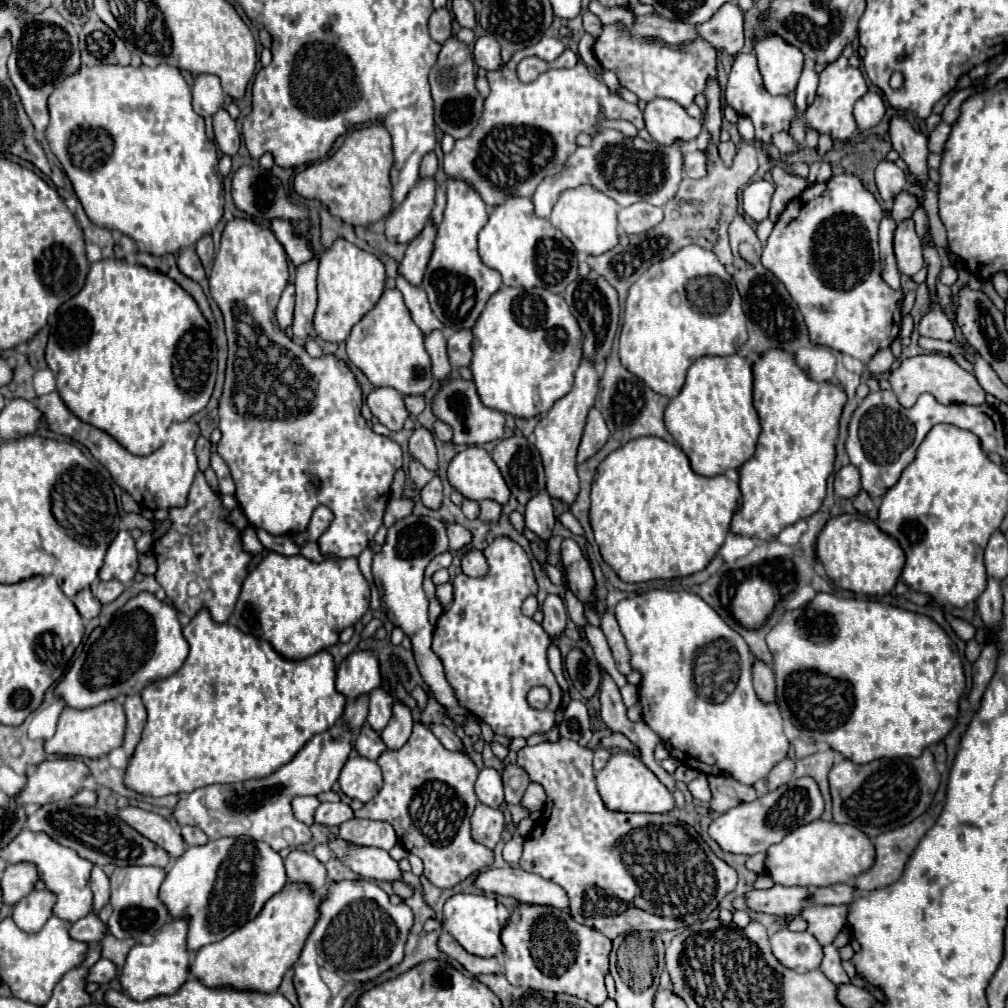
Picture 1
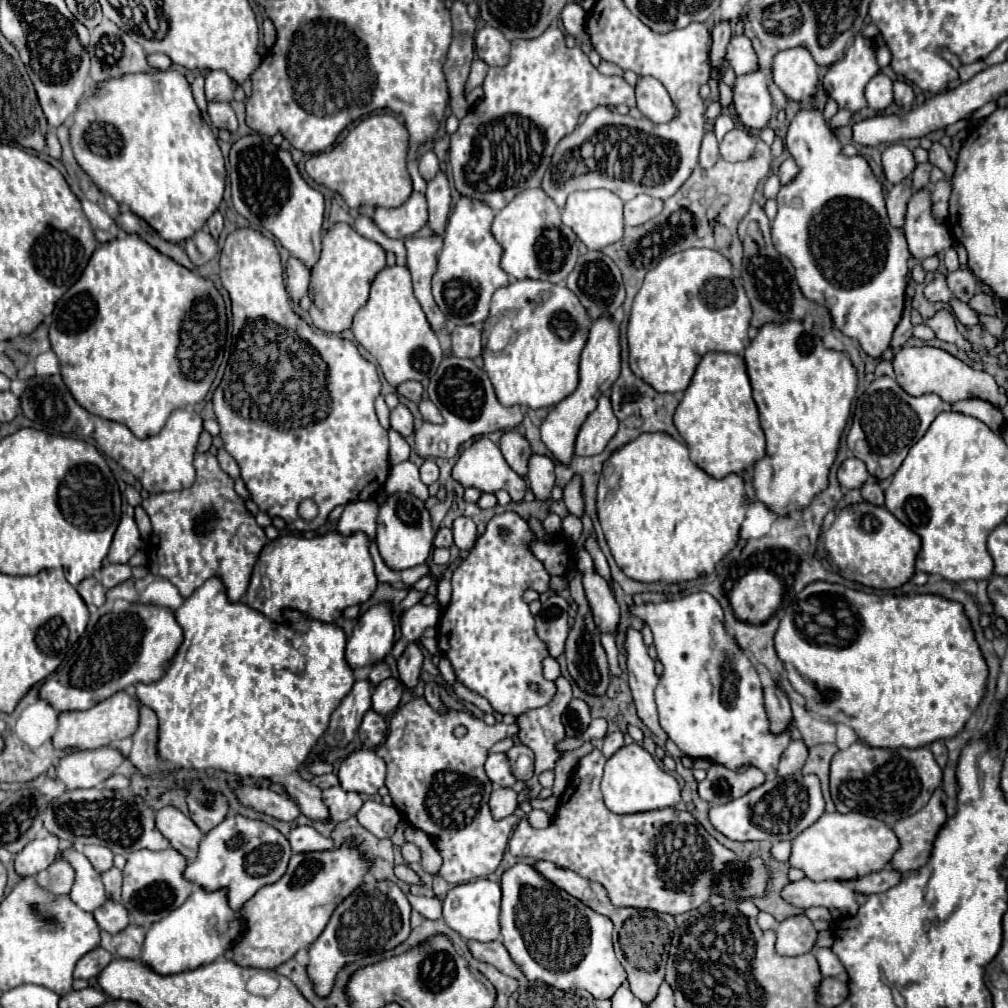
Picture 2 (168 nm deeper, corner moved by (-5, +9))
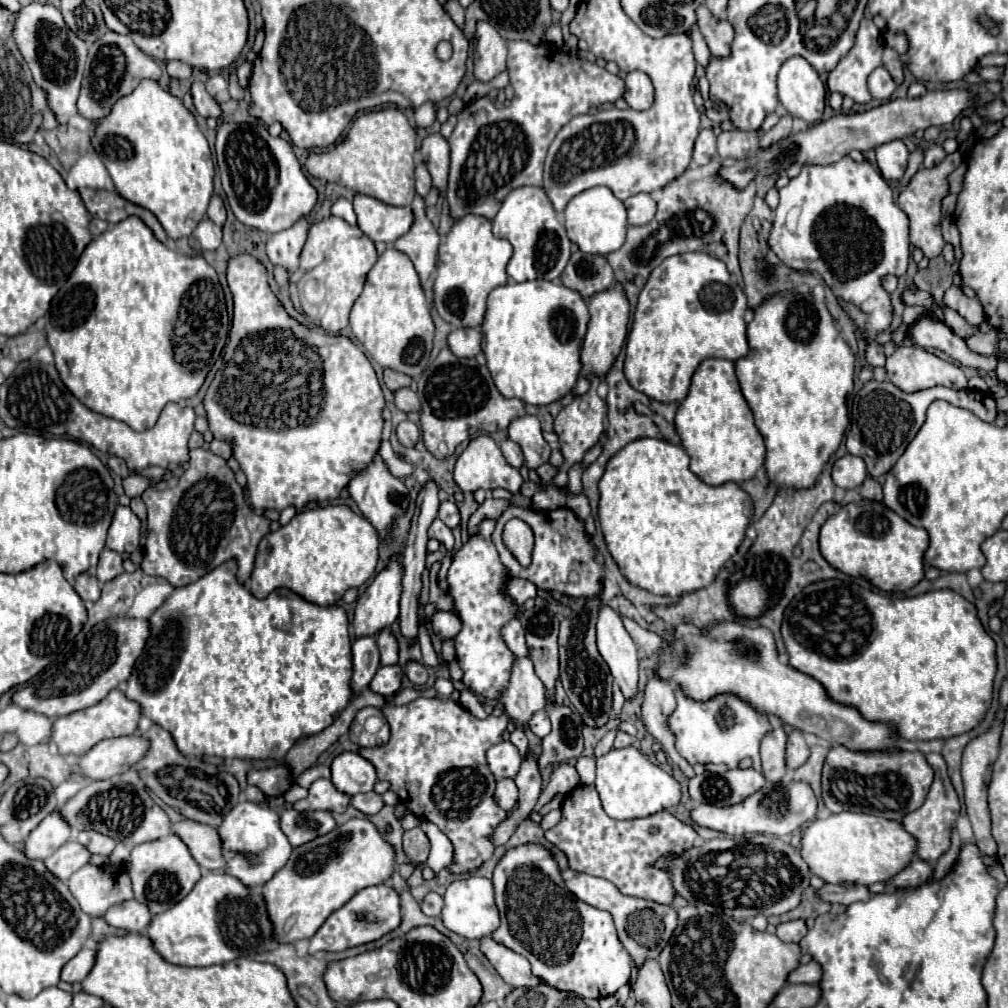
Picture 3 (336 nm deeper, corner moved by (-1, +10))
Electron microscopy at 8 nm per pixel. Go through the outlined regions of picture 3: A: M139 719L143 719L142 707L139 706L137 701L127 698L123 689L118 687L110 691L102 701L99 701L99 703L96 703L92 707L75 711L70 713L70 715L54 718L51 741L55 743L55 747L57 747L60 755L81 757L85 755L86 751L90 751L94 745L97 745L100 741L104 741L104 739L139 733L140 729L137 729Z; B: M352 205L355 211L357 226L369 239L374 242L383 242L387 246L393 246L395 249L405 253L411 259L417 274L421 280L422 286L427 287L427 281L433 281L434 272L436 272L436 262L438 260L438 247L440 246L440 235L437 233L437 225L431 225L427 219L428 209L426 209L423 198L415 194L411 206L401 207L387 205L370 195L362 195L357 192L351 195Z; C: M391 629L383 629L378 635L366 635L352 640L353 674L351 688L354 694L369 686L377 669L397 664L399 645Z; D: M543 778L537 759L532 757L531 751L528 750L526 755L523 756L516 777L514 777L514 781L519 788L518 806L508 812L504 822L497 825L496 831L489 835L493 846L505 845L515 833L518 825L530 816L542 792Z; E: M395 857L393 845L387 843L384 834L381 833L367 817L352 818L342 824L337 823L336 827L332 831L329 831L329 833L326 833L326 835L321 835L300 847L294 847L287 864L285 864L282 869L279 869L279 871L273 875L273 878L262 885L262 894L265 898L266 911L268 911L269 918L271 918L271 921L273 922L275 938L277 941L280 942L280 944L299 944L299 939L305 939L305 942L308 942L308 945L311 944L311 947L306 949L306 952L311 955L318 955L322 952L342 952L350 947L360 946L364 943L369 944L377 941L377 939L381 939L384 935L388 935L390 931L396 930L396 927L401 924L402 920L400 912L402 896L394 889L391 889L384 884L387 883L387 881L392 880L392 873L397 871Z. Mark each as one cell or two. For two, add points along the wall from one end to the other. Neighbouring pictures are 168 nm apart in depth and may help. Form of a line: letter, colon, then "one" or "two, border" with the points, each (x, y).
A: one
B: two, border (410, 206), (413, 218), (412, 223), (392, 245)
C: two, border (376, 636), (378, 651), (381, 666)
D: one
E: two, border (383, 884), (374, 884), (361, 888), (318, 927), (308, 942)

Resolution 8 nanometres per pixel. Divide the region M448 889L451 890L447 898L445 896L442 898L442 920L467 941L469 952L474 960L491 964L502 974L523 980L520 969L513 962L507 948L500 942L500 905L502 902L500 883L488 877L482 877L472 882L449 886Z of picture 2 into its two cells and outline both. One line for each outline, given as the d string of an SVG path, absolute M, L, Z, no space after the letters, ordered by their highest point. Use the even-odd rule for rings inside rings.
M488 877L476 878L472 882L465 882L449 886L447 898L442 898L442 920L449 928L461 934L465 941L494 942L500 939L500 905L502 891L500 883Z
M500 939L487 943L469 940L467 941L467 946L475 961L491 964L502 974L523 980L520 969L515 965Z

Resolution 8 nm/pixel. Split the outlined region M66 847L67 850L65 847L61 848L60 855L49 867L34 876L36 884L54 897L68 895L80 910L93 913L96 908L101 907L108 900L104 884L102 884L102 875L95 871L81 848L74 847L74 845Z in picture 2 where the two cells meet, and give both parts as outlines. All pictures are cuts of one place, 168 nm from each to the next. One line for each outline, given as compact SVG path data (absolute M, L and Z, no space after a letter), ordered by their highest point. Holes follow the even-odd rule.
M74 845L66 847L67 850L65 847L61 848L59 856L74 870L74 883L68 896L80 910L93 913L108 900L102 884L102 875L95 871L81 848Z
M58 856L49 867L36 874L36 884L54 897L69 895L74 883L74 870Z

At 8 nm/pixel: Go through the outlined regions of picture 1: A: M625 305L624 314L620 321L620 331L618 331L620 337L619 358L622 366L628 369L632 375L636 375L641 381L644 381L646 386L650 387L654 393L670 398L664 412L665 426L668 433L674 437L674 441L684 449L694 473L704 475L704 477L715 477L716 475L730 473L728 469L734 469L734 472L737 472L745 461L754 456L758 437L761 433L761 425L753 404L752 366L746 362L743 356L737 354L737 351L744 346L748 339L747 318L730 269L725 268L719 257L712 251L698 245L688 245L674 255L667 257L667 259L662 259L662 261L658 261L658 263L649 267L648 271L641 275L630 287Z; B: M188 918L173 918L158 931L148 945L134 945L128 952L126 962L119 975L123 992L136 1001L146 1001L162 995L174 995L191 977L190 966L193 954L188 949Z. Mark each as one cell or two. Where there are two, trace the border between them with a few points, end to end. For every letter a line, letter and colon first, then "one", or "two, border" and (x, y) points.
A: two, border (736, 354), (700, 356), (687, 369), (683, 385), (670, 399)
B: one

